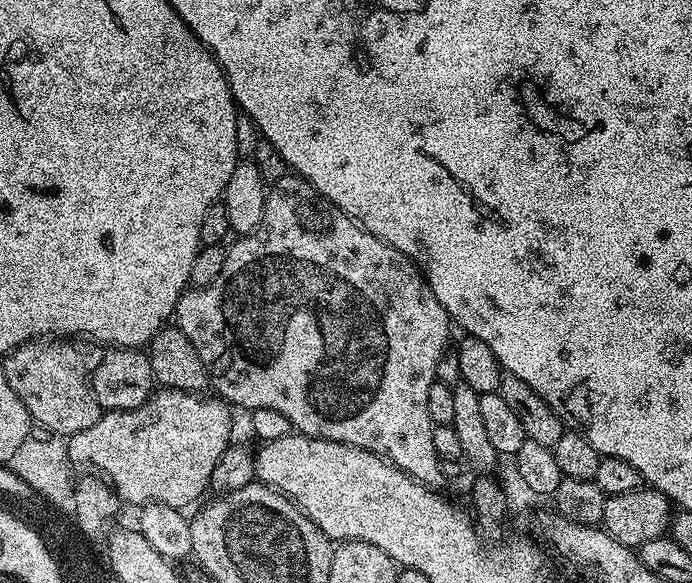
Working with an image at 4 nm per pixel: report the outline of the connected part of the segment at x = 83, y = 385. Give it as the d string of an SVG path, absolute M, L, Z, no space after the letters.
M37 338L20 344L16 349L3 357L2 371L6 374L6 382L10 382L10 390L22 398L22 406L26 406L29 417L37 425L45 427L57 437L67 438L78 434L78 430L87 430L94 426L102 415L100 403L94 398L90 387L90 373L94 367L91 360L76 342L52 342L44 352L45 341Z

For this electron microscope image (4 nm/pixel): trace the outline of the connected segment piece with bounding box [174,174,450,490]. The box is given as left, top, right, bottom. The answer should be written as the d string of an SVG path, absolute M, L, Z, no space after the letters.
M285 174L280 181L269 187L262 222L256 227L256 231L248 236L233 239L231 244L232 248L230 246L227 249L225 262L218 276L209 285L192 286L184 291L178 298L174 313L175 327L180 328L182 334L190 338L194 350L198 350L198 358L202 358L204 369L208 371L211 387L216 387L215 395L237 409L240 407L245 410L278 410L286 414L286 418L290 418L293 429L301 436L342 442L373 452L376 456L385 457L408 476L413 476L418 483L426 484L433 490L439 489L440 485L445 483L445 478L439 465L441 458L434 450L434 425L430 418L430 410L426 410L426 398L430 395L430 386L437 383L438 360L450 348L450 321L438 298L434 298L424 273L412 263L410 257L367 232L364 225L350 219L341 208L332 207L324 197L312 189L308 180L303 180L295 174Z

